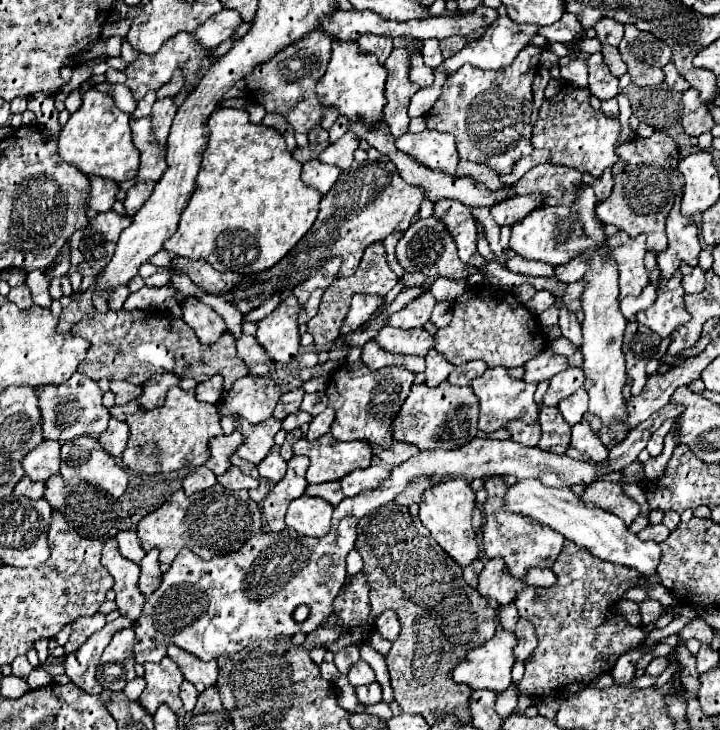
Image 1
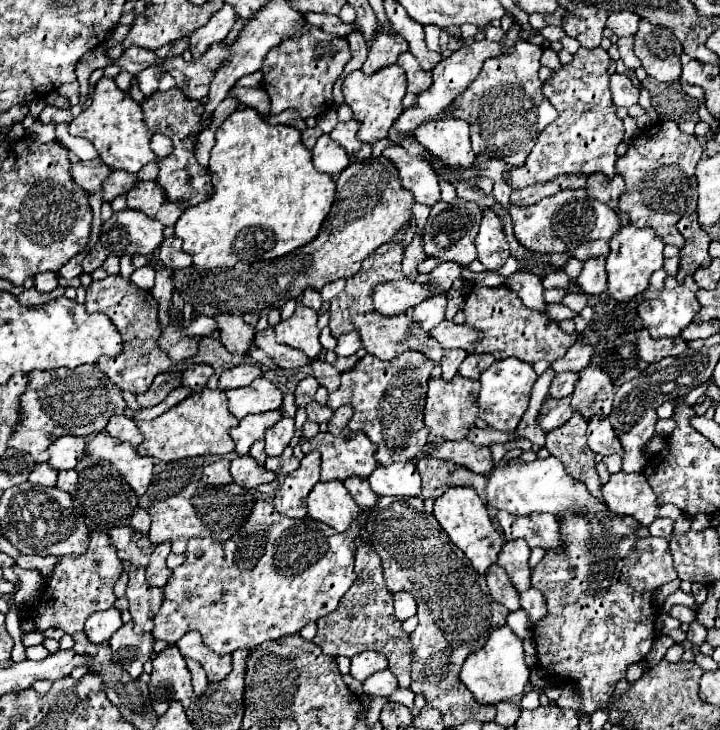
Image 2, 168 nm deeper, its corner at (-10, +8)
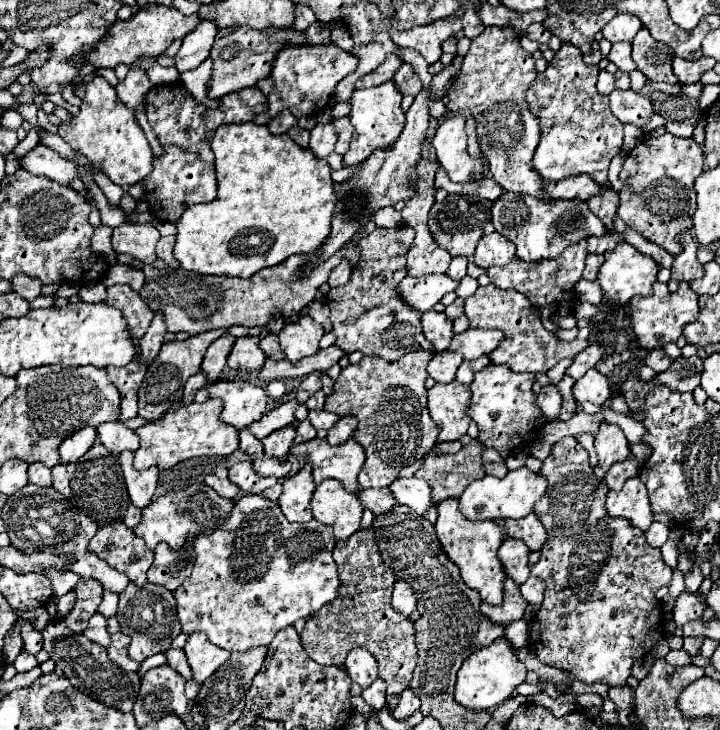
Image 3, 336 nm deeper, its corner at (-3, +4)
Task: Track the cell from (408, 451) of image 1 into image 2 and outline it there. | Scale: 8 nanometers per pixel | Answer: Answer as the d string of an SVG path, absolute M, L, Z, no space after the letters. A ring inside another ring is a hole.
M469 440L443 442L429 456L441 458L441 460L449 460L449 462L455 462L455 464L461 464L461 466L477 472L477 474L489 474L495 468L495 464L491 460L489 446L475 446Z

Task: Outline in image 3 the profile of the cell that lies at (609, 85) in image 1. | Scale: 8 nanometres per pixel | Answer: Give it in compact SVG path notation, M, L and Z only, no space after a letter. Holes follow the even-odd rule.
M612 90L610 92L610 108L620 122L628 122L634 126L642 126L646 118L652 114L652 104L638 92L632 90Z

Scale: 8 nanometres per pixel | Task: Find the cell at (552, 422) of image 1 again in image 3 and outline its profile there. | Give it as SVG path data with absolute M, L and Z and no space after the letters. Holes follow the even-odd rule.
M566 436L562 438L560 442L556 442L552 446L552 452L550 456L544 460L544 466L540 470L540 474L544 474L548 478L548 492L546 496L542 496L538 502L536 502L536 508L534 508L534 514L540 518L540 522L544 524L544 528L548 530L548 538L540 550L540 560L530 568L532 570L532 576L538 576L546 582L546 592L544 592L544 602L540 606L540 610L534 614L534 620L530 624L530 648L534 650L534 654L538 656L540 662L548 664L548 666L554 666L554 668L564 668L568 672L572 672L572 676L584 684L594 684L594 682L600 682L600 684L608 684L608 686L622 686L628 678L630 678L630 670L632 670L632 664L642 658L646 654L646 648L648 652L652 650L652 646L662 638L660 630L662 630L662 608L660 608L660 602L656 600L656 590L666 586L672 578L672 568L662 560L662 554L660 554L660 548L652 548L648 546L646 538L644 538L644 532L640 528L634 528L628 520L624 518L612 518L606 508L604 508L604 500L606 500L606 492L608 492L608 486L604 480L598 480L594 476L594 470L590 468L588 464L588 452L584 450L584 446L574 438L574 436Z

